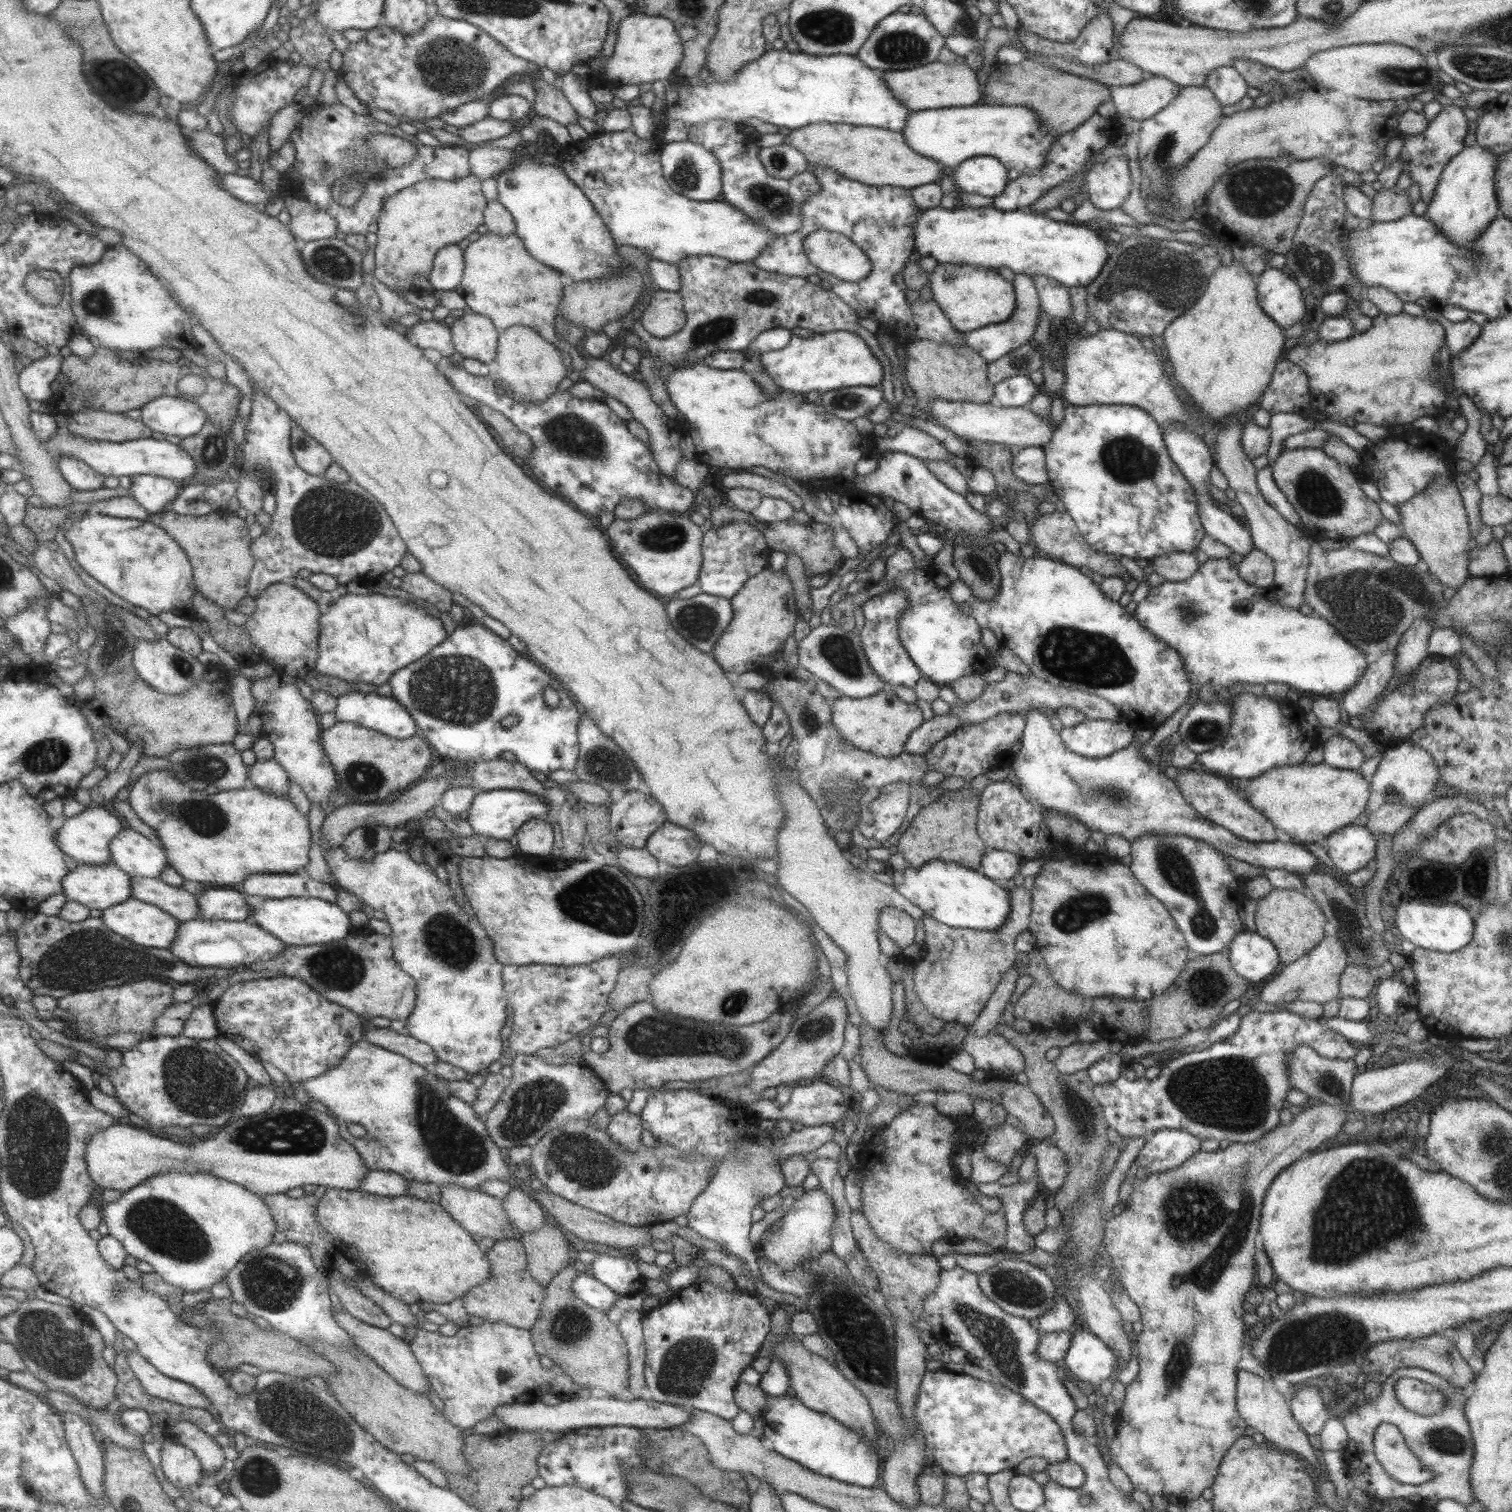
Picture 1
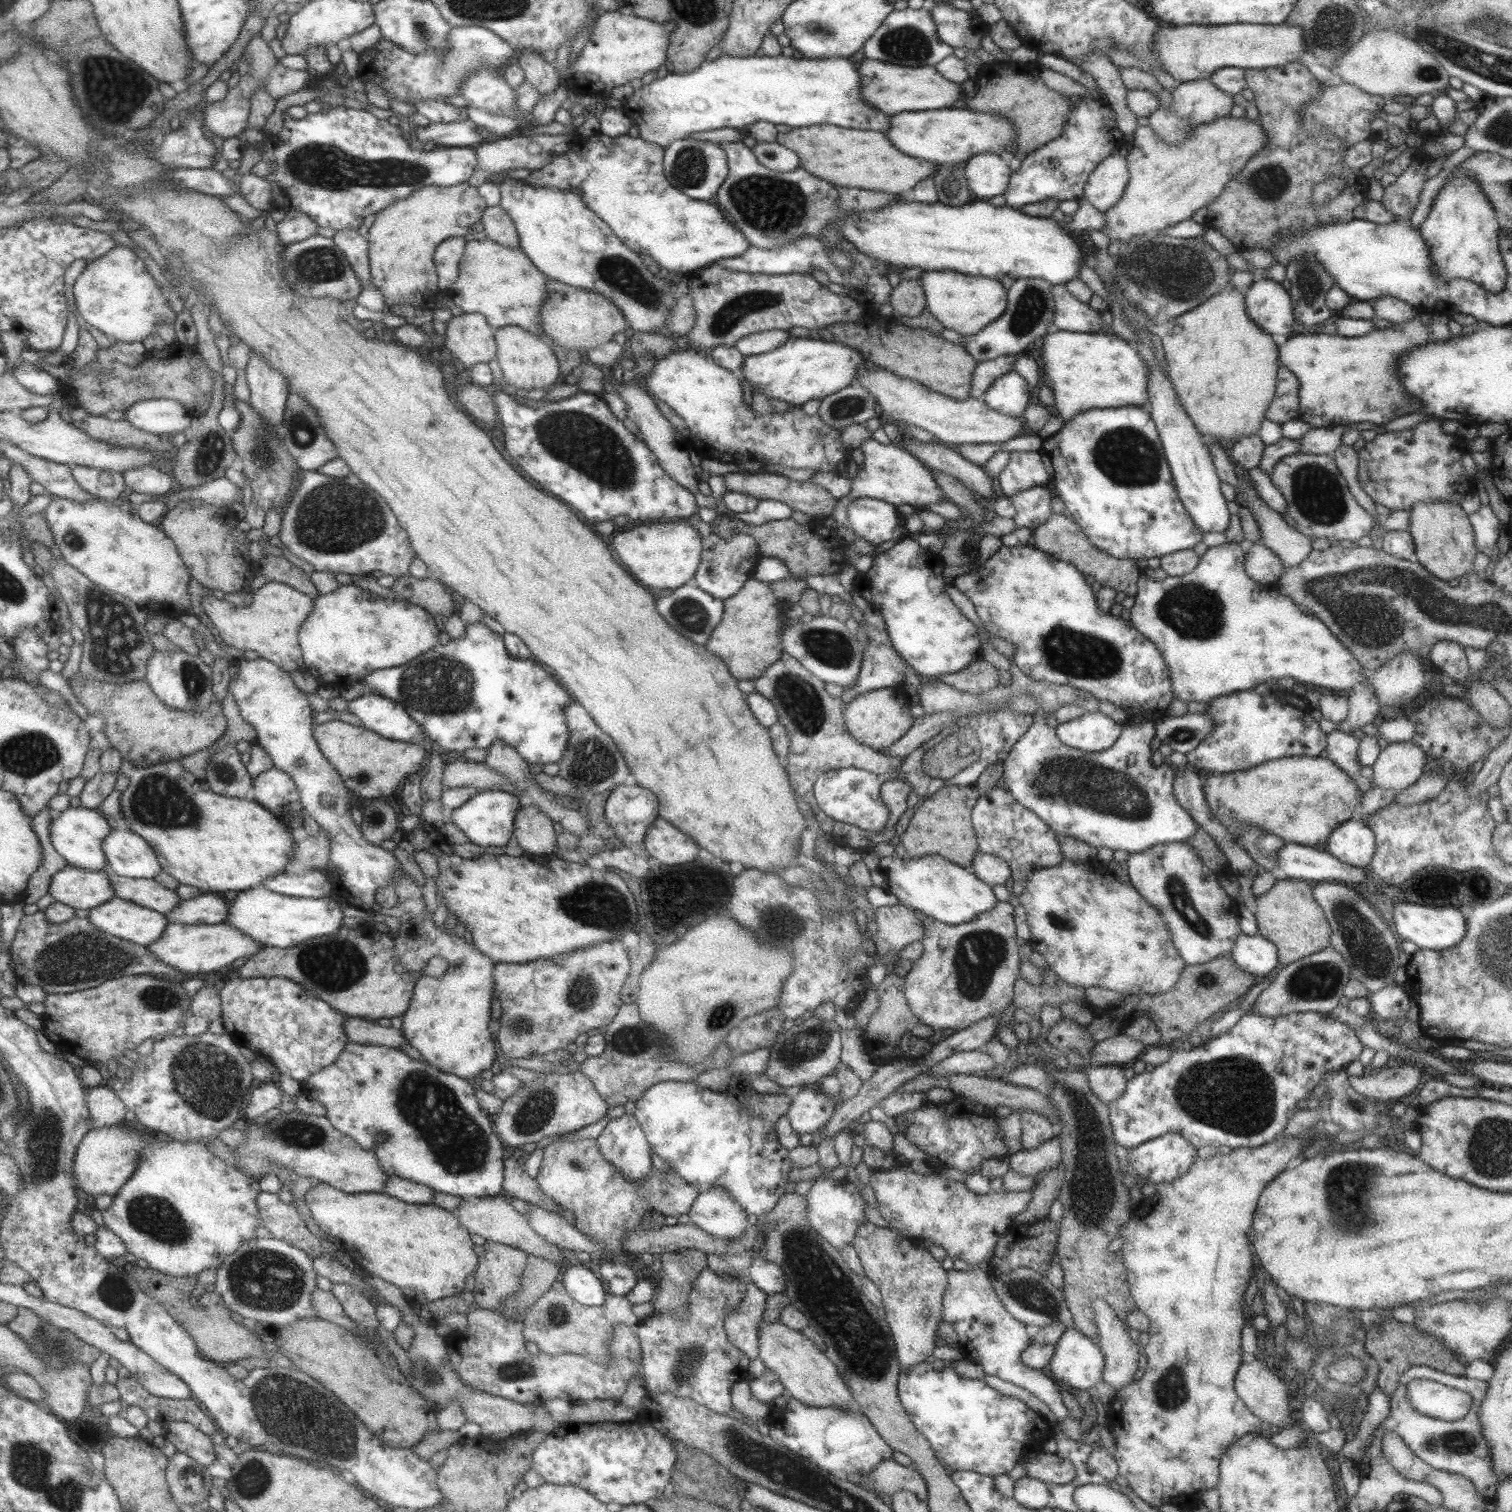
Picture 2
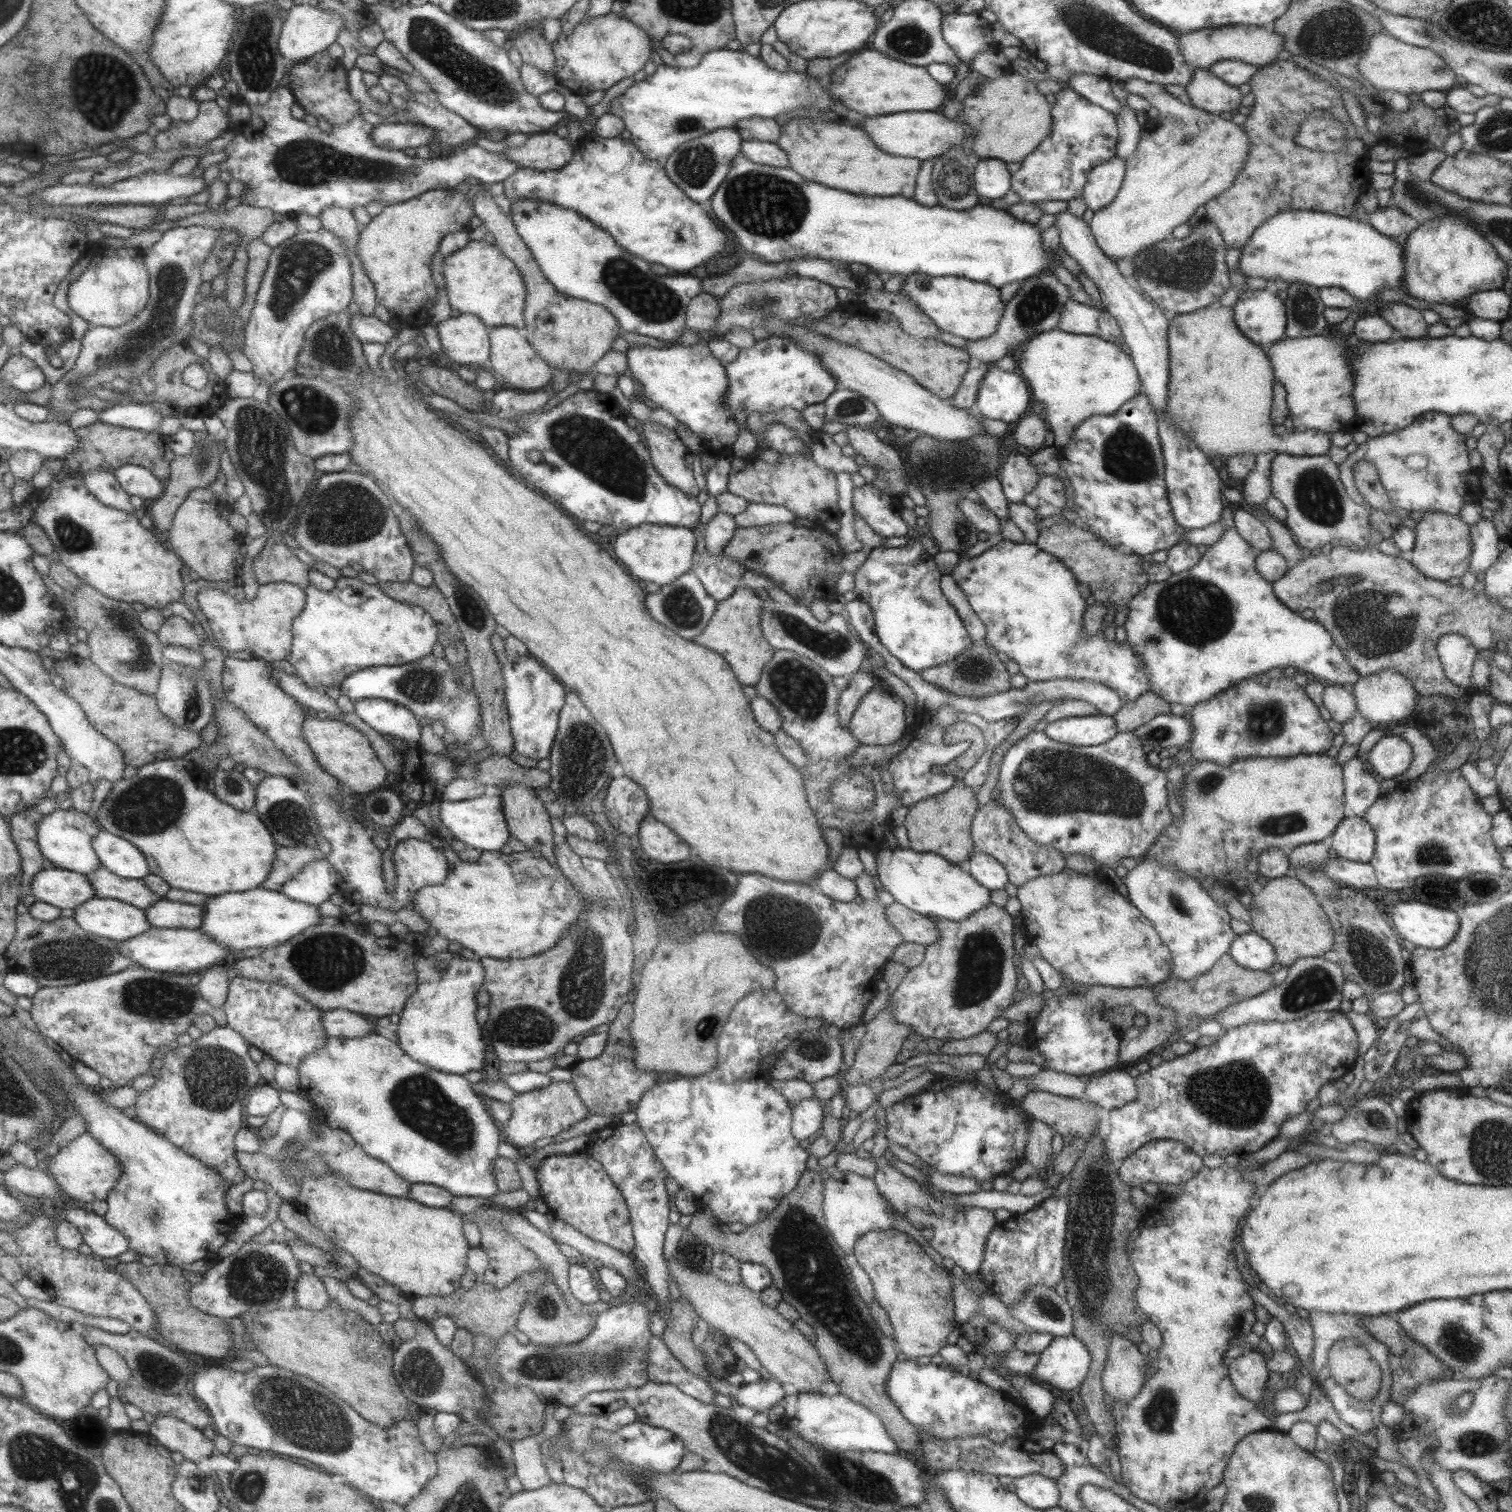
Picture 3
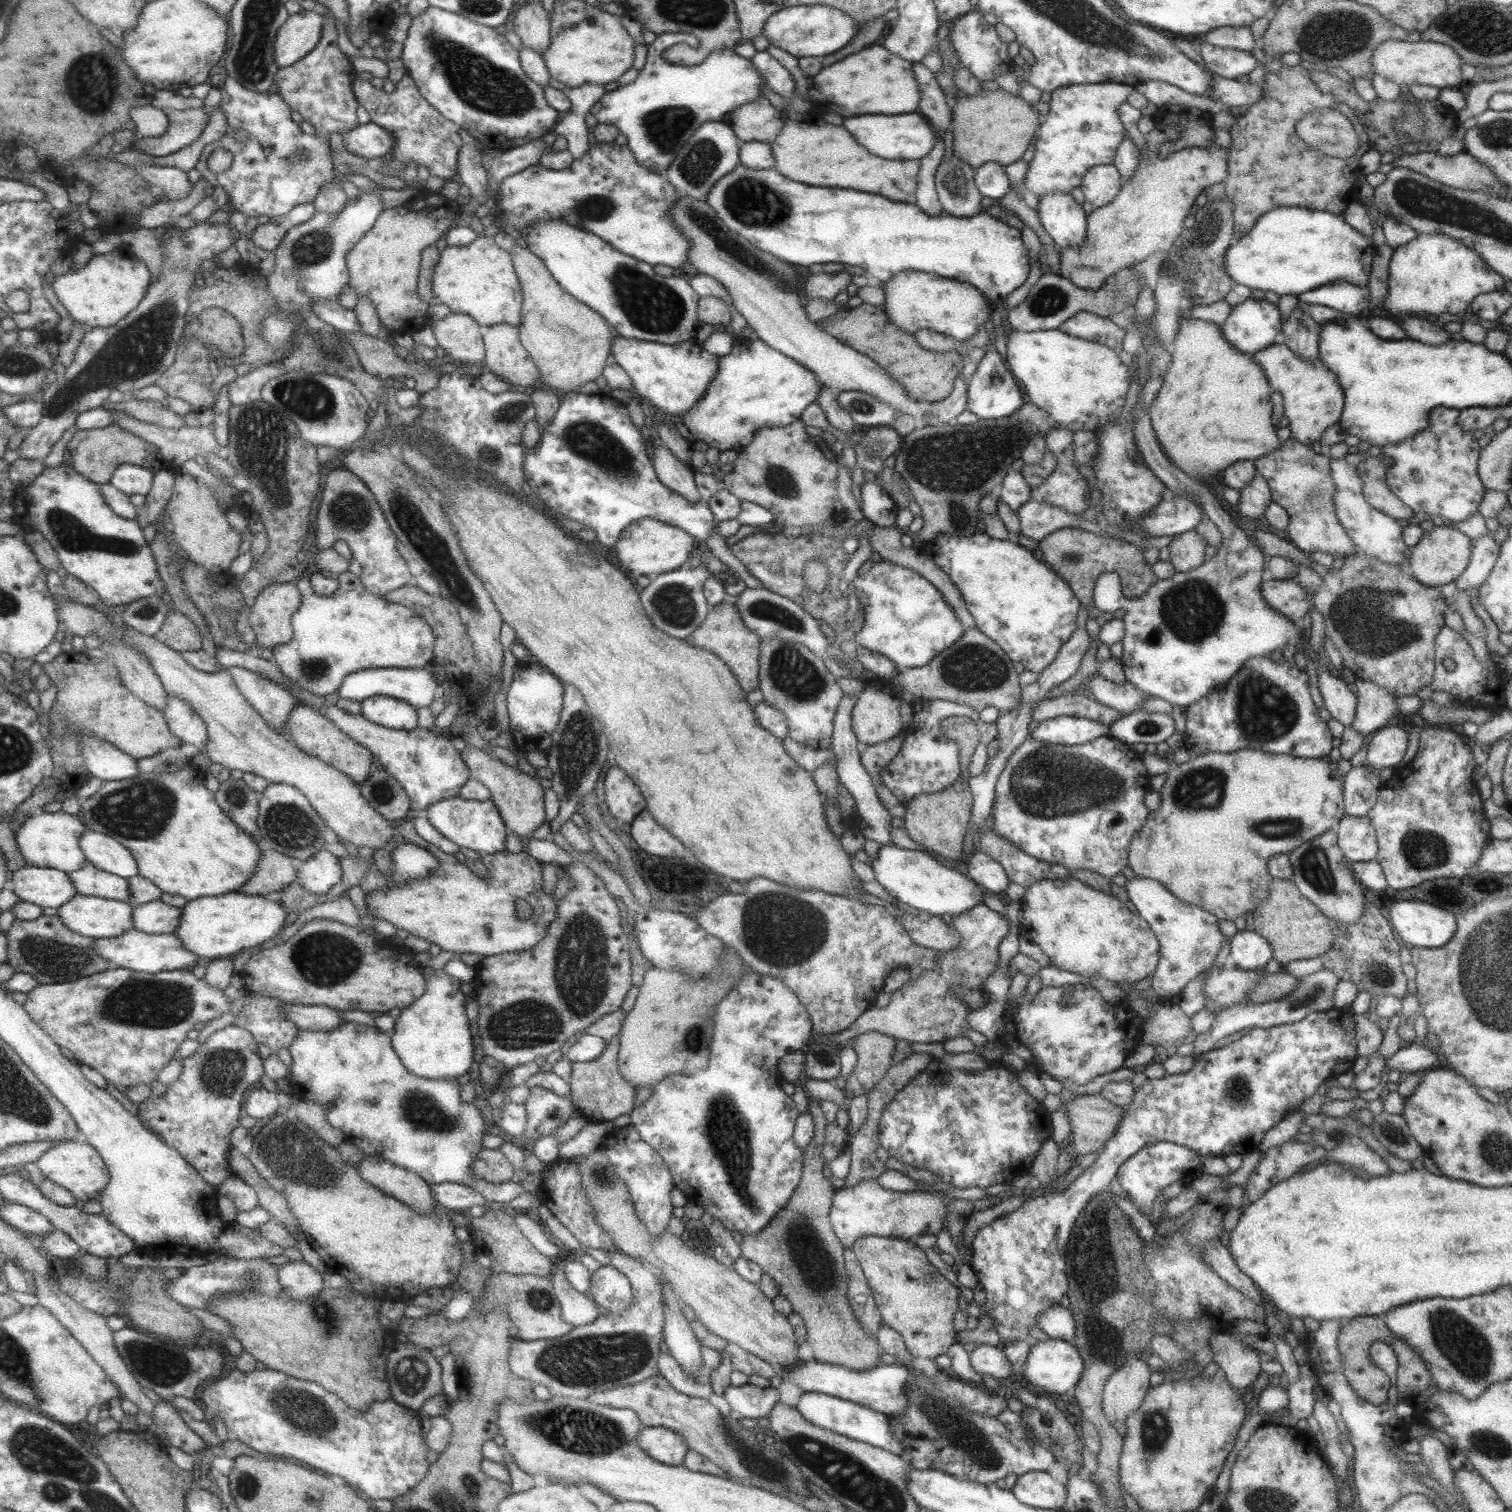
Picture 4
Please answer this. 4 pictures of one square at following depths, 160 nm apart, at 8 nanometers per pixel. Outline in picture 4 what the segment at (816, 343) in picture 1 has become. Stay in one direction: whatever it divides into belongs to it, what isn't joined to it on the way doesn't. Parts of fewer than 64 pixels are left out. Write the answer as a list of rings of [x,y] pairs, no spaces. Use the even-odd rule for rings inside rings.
[[[744,337],[734,338],[731,342],[731,351],[726,356],[718,358],[718,370],[709,381],[704,395],[689,411],[674,418],[674,429],[690,444],[705,442],[709,447],[719,451],[734,450],[750,443],[753,432],[758,428],[781,427],[791,424],[803,409],[816,400],[818,390],[823,387],[815,379],[813,373],[791,358],[781,355],[781,352],[769,348],[760,338],[749,340]]]

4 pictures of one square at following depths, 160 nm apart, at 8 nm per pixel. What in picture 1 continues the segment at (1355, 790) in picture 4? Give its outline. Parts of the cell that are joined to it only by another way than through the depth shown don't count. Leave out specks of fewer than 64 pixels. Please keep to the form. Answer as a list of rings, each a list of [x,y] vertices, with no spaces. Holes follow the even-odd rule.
[[[1331,736],[1325,743],[1320,743],[1323,748],[1322,762],[1339,770],[1358,771],[1365,760],[1363,753],[1355,744],[1343,736]]]

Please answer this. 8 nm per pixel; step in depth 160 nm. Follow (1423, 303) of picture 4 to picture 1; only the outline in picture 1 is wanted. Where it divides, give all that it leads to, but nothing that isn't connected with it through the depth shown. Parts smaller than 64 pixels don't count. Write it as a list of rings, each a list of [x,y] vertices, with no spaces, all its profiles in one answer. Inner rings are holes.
[[[1477,143],[1464,147],[1444,166],[1433,196],[1426,204],[1423,216],[1461,251],[1471,251],[1477,237],[1499,216],[1493,176],[1496,158],[1490,153],[1490,147],[1483,148]]]

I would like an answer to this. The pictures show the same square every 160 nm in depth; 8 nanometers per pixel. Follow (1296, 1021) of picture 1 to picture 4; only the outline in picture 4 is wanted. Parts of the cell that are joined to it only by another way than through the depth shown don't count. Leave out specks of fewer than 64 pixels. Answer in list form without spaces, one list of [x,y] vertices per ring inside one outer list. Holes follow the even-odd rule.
[[[1331,1008],[1326,1011],[1310,1012],[1307,1016],[1304,1016],[1297,1022],[1278,1024],[1277,1026],[1270,1026],[1269,1028],[1253,1027],[1249,1033],[1239,1037],[1239,1039],[1231,1041],[1223,1047],[1195,1056],[1193,1066],[1187,1070],[1187,1072],[1177,1072],[1175,1074],[1165,1073],[1164,1077],[1161,1077],[1161,1079],[1145,1080],[1141,1088],[1134,1090],[1132,1101],[1126,1106],[1122,1119],[1118,1124],[1118,1129],[1113,1133],[1113,1136],[1109,1137],[1109,1140],[1099,1150],[1099,1154],[1095,1161],[1084,1169],[1081,1176],[1069,1183],[1066,1189],[1061,1189],[1056,1193],[1037,1192],[1035,1196],[1023,1199],[1023,1204],[1021,1204],[1017,1210],[1013,1210],[1010,1214],[1004,1214],[992,1222],[989,1222],[989,1224],[985,1224],[983,1228],[976,1230],[971,1243],[971,1253],[973,1253],[973,1256],[971,1256],[970,1267],[975,1273],[976,1280],[981,1284],[985,1292],[985,1313],[989,1315],[997,1334],[1001,1338],[1008,1339],[1010,1342],[1026,1340],[1028,1336],[1027,1331],[1029,1331],[1029,1327],[1035,1326],[1037,1315],[1039,1315],[1039,1313],[1043,1313],[1043,1311],[1045,1311],[1046,1308],[1049,1308],[1052,1304],[1057,1304],[1059,1300],[1063,1298],[1063,1295],[1066,1294],[1068,1291],[1068,1280],[1064,1269],[1066,1267],[1064,1251],[1065,1246],[1067,1245],[1067,1240],[1069,1240],[1071,1228],[1075,1223],[1075,1219],[1079,1216],[1079,1213],[1083,1211],[1083,1207],[1087,1205],[1087,1201],[1093,1199],[1097,1193],[1107,1190],[1107,1186],[1110,1184],[1113,1177],[1116,1176],[1117,1169],[1124,1160],[1133,1156],[1133,1154],[1145,1145],[1161,1141],[1169,1141],[1170,1143],[1184,1146],[1189,1150],[1195,1151],[1198,1155],[1214,1154],[1223,1157],[1228,1154],[1243,1154],[1245,1152],[1251,1152],[1251,1150],[1255,1151],[1265,1132],[1267,1132],[1269,1128],[1273,1128],[1273,1126],[1275,1126],[1275,1124],[1277,1124],[1287,1114],[1287,1112],[1297,1110],[1301,1102],[1312,1096],[1317,1086],[1319,1086],[1323,1080],[1333,1079],[1337,1075],[1343,1074],[1343,1072],[1347,1072],[1352,1068],[1354,1060],[1357,1057],[1356,1028],[1352,1015],[1353,1013],[1351,1011]]]

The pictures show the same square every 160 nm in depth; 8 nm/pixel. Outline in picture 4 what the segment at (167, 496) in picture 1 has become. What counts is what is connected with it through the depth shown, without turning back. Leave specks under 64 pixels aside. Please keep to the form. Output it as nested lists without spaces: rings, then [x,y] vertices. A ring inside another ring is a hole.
[[[121,464],[115,471],[110,483],[121,489],[127,495],[149,494],[153,486],[153,476],[155,473],[150,468],[142,467],[138,464]]]

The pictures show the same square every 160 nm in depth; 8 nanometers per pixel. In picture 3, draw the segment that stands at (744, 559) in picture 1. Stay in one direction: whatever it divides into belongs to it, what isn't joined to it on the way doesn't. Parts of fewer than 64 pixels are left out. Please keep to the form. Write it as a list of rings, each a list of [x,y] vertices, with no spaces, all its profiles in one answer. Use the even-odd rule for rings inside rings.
[[[703,551],[697,559],[695,574],[703,585],[705,592],[719,602],[726,599],[738,587],[740,576],[746,568],[736,560],[719,554]]]

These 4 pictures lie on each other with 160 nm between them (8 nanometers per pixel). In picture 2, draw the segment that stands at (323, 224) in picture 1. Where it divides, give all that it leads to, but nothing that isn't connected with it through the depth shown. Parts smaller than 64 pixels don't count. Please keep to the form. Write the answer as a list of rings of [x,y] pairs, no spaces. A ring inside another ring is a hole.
[[[289,210],[285,218],[277,223],[277,234],[281,237],[281,245],[293,245],[317,235],[319,225],[300,210]]]

